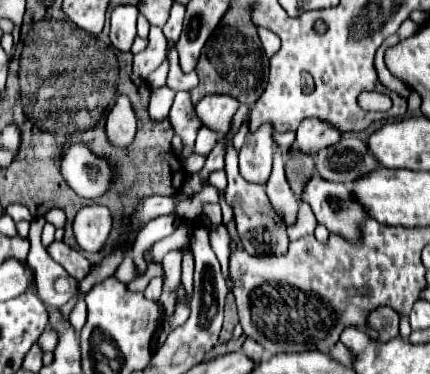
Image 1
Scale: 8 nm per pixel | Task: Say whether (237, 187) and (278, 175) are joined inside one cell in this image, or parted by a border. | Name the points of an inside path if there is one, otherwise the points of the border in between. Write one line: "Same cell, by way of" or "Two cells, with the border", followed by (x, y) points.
Two cells, with the border (266, 186), (266, 193), (276, 213), (288, 225)

